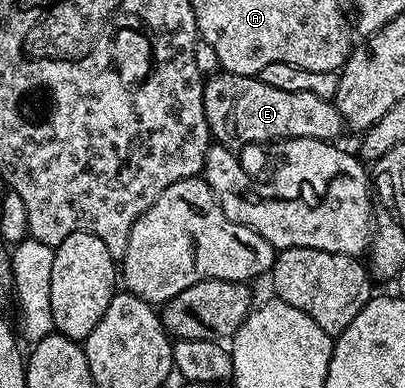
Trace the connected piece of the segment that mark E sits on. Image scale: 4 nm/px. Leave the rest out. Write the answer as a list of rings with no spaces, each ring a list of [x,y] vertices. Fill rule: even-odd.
[[[257,77],[246,80],[239,96],[231,103],[231,127],[239,139],[247,143],[259,143],[262,139],[326,139],[341,131],[339,112],[334,102],[317,97],[313,93],[285,93],[285,89],[273,89]]]

